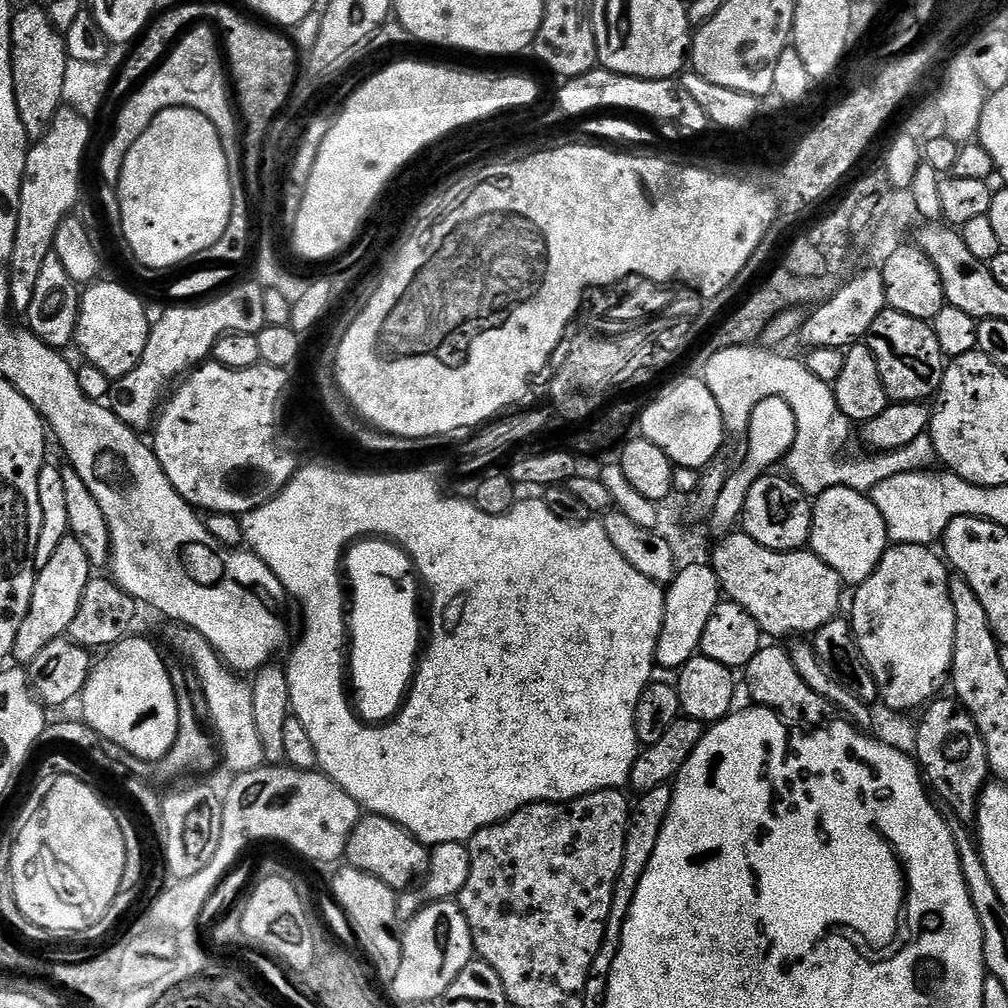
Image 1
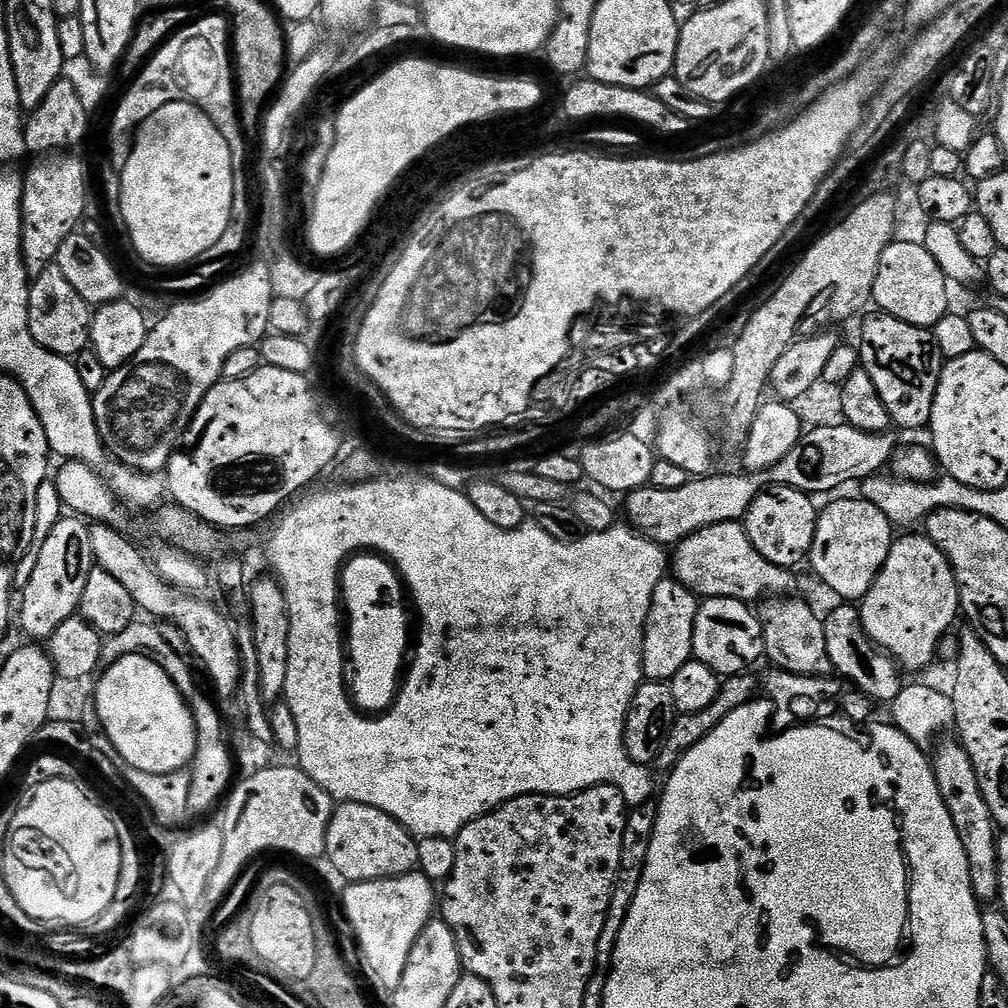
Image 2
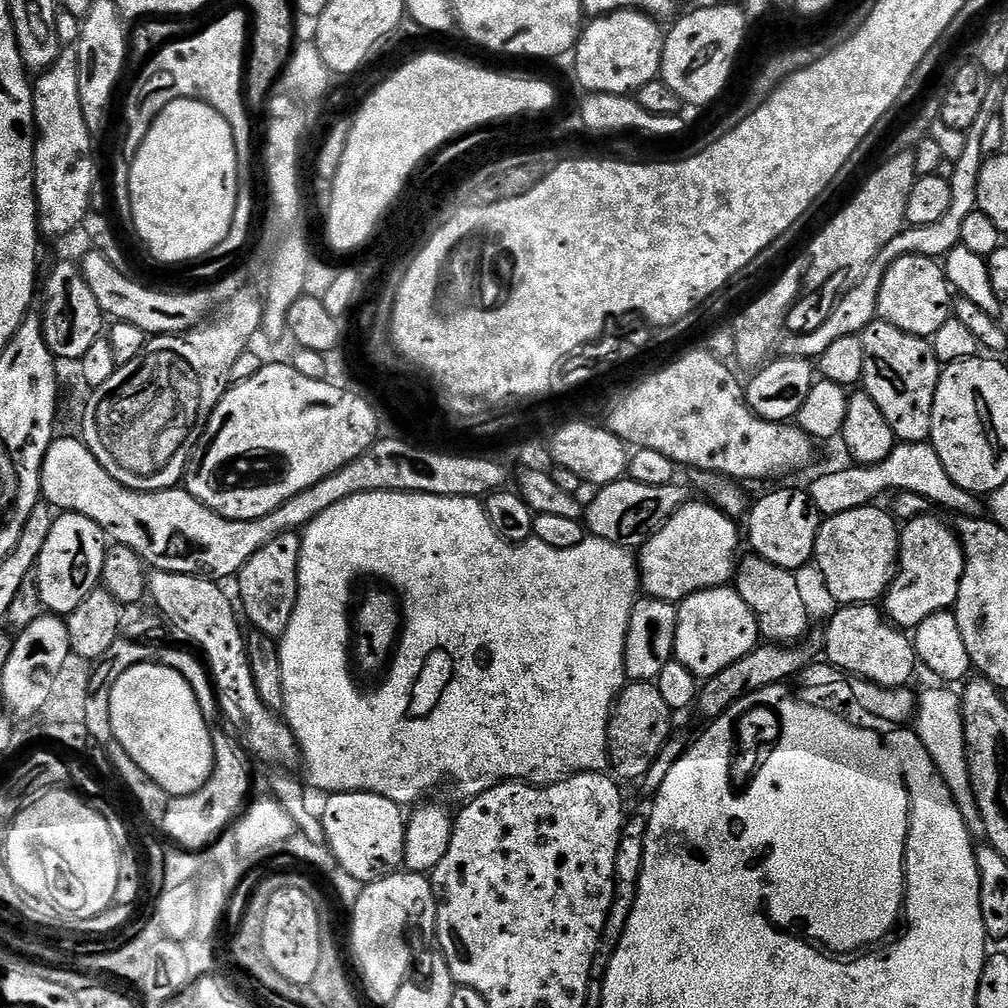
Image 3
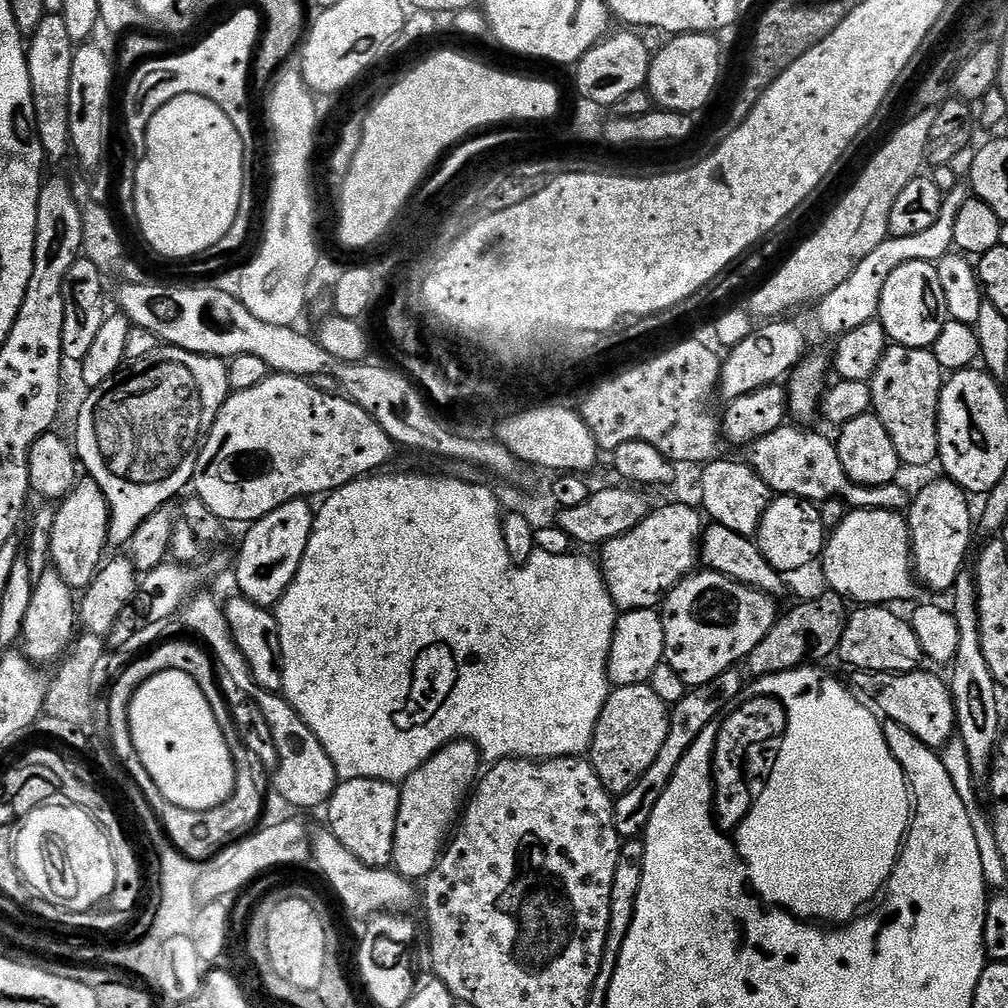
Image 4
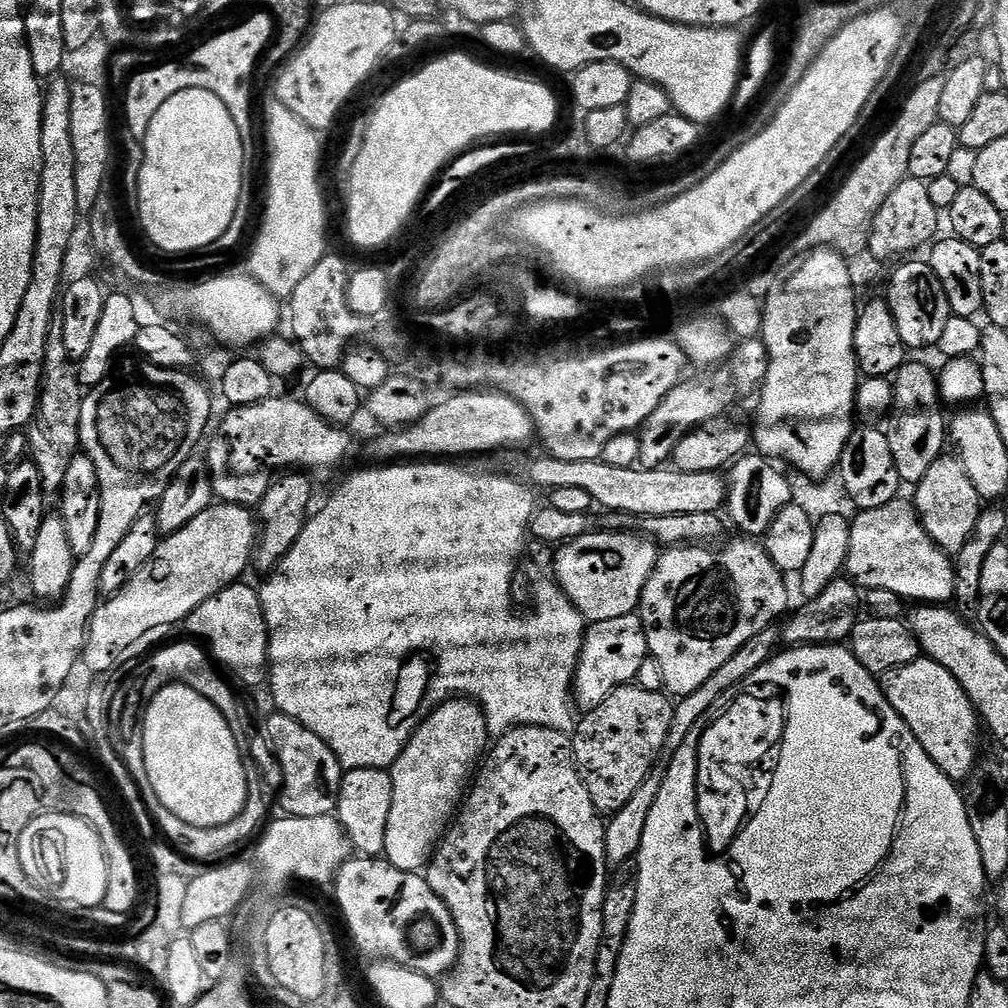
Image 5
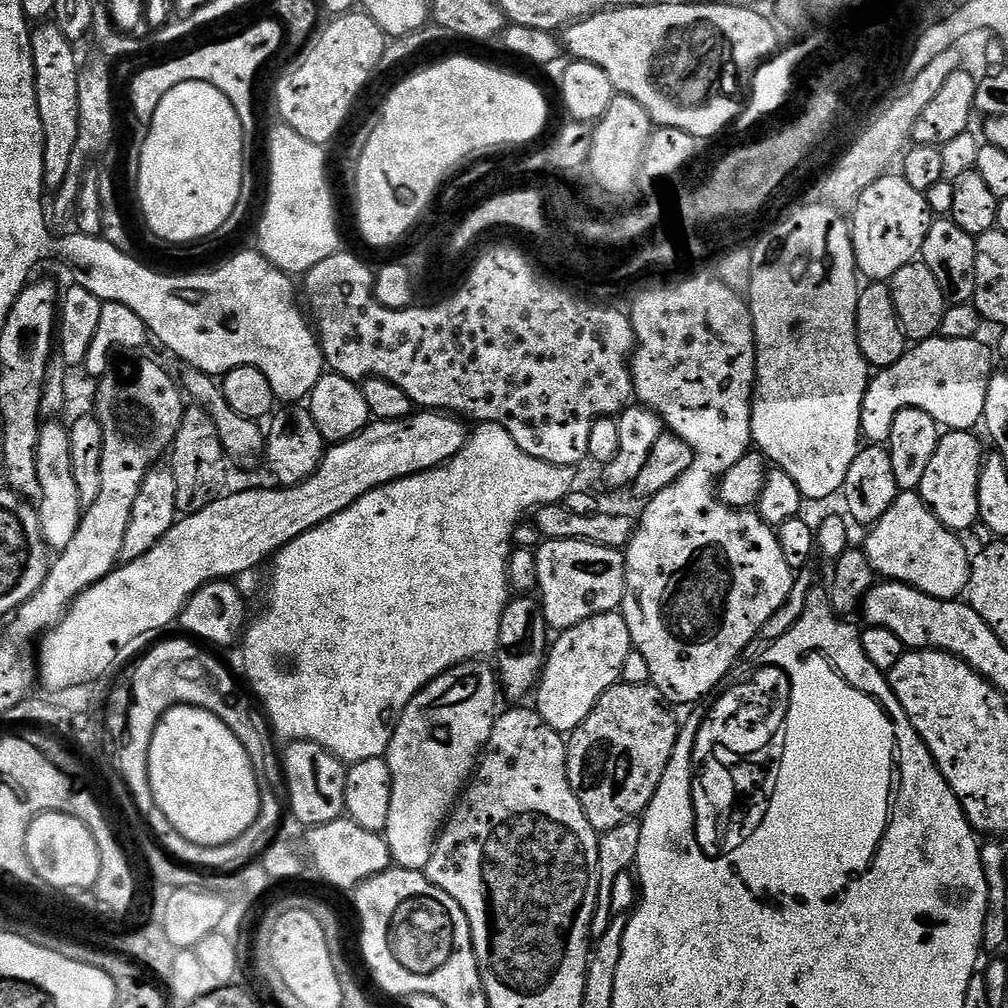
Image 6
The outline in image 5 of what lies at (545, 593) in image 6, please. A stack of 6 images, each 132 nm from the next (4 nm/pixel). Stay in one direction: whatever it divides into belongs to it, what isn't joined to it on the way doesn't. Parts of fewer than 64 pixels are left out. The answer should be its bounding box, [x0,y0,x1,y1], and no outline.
[554,530,657,622]

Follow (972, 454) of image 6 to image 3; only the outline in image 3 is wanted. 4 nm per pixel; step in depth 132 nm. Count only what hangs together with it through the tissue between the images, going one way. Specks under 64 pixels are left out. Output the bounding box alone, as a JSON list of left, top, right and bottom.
[882,516,964,630]

